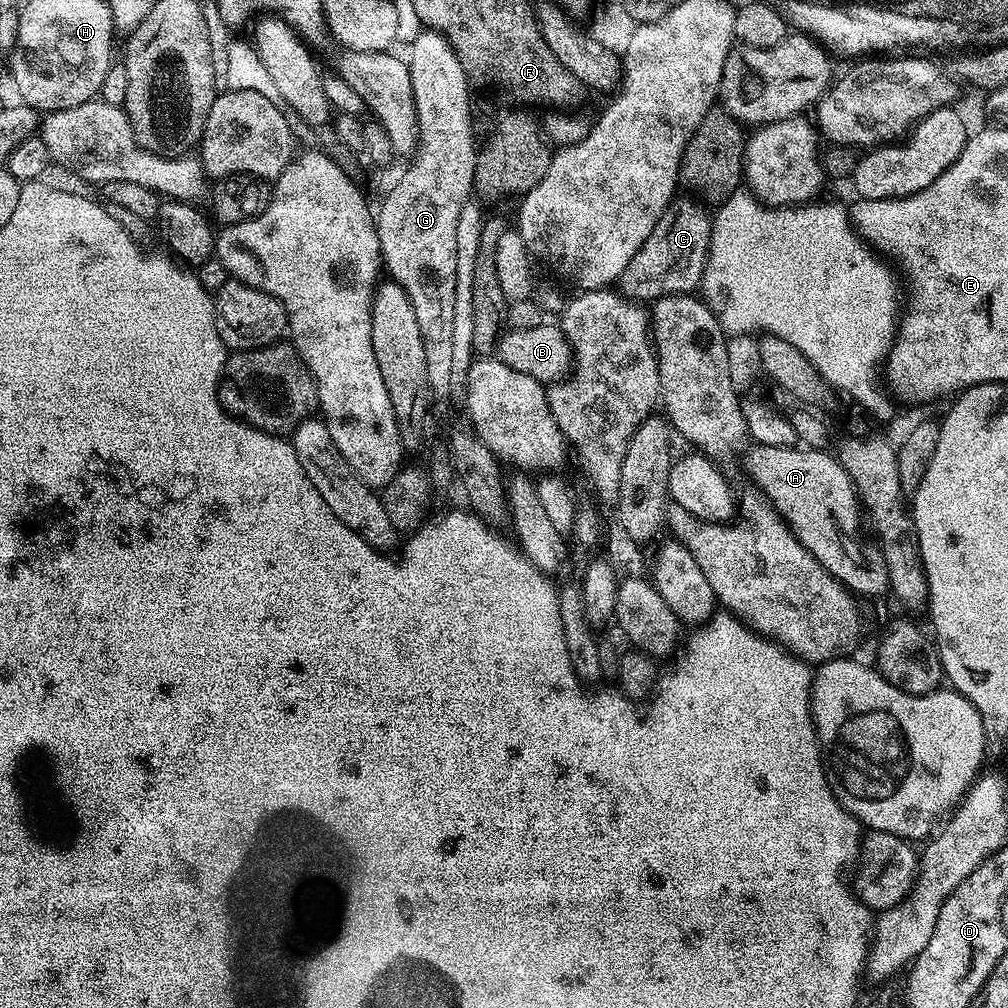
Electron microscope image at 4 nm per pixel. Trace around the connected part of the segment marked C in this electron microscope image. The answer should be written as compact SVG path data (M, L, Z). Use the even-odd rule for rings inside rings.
M675 201L650 232L637 254L623 270L618 286L621 295L633 302L654 302L663 296L683 295L695 291L704 273L707 260L711 219L698 207Z

